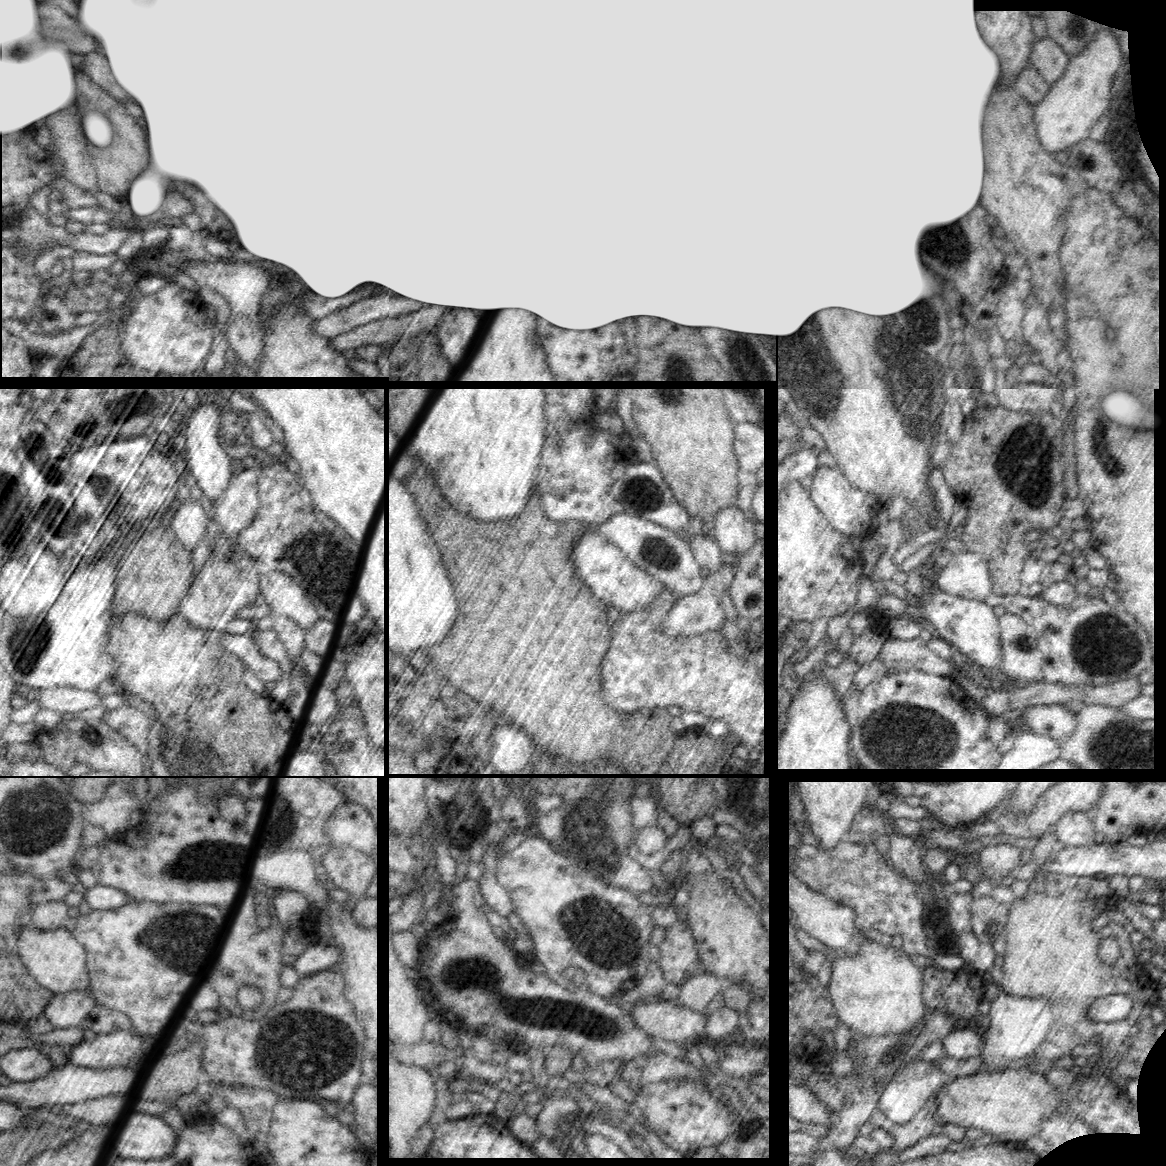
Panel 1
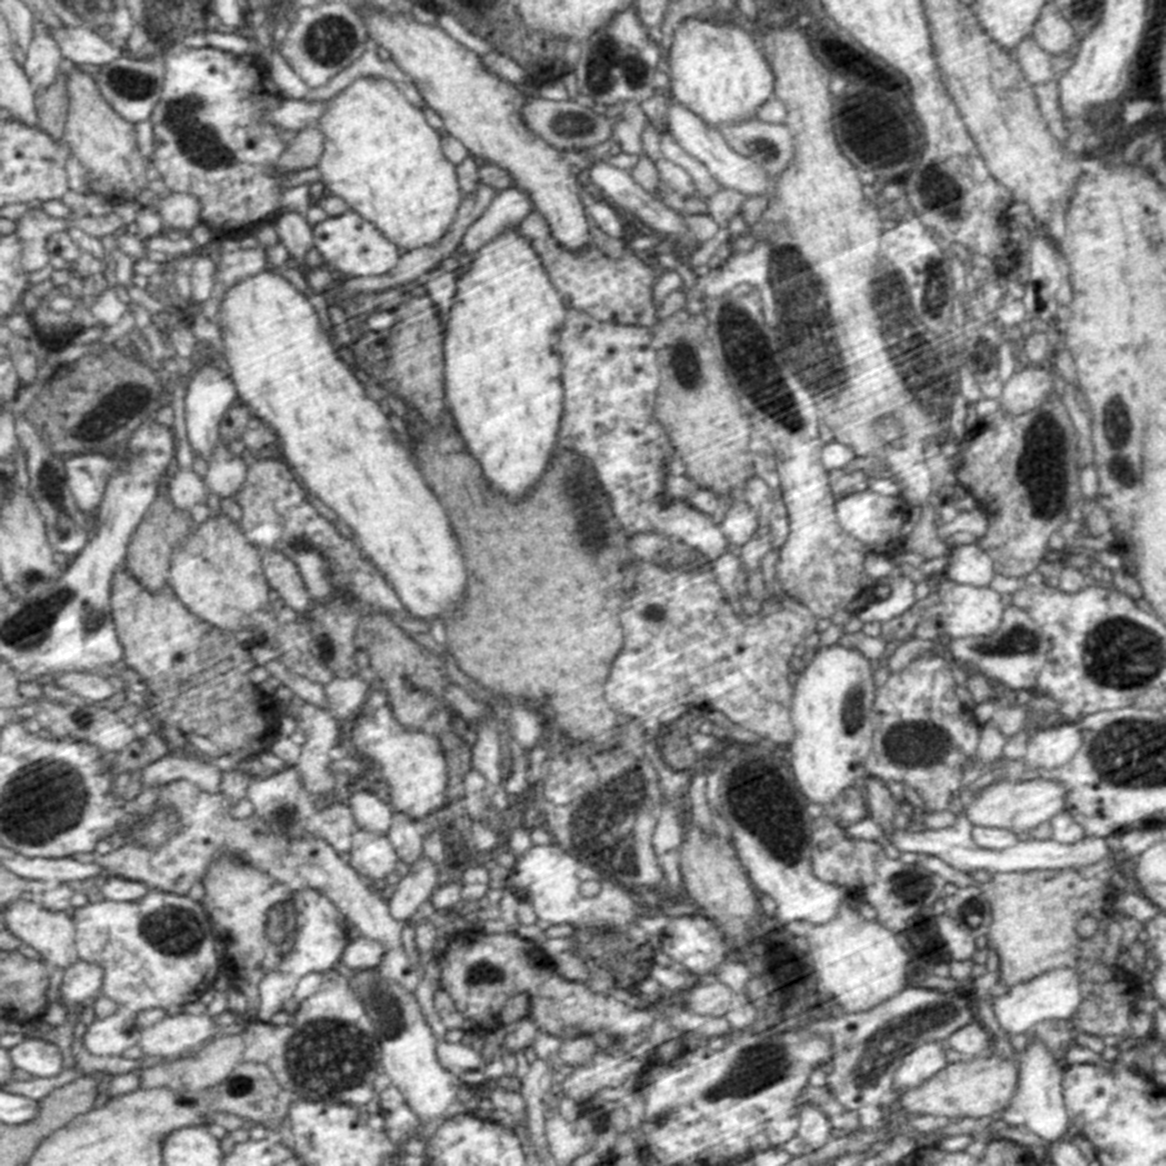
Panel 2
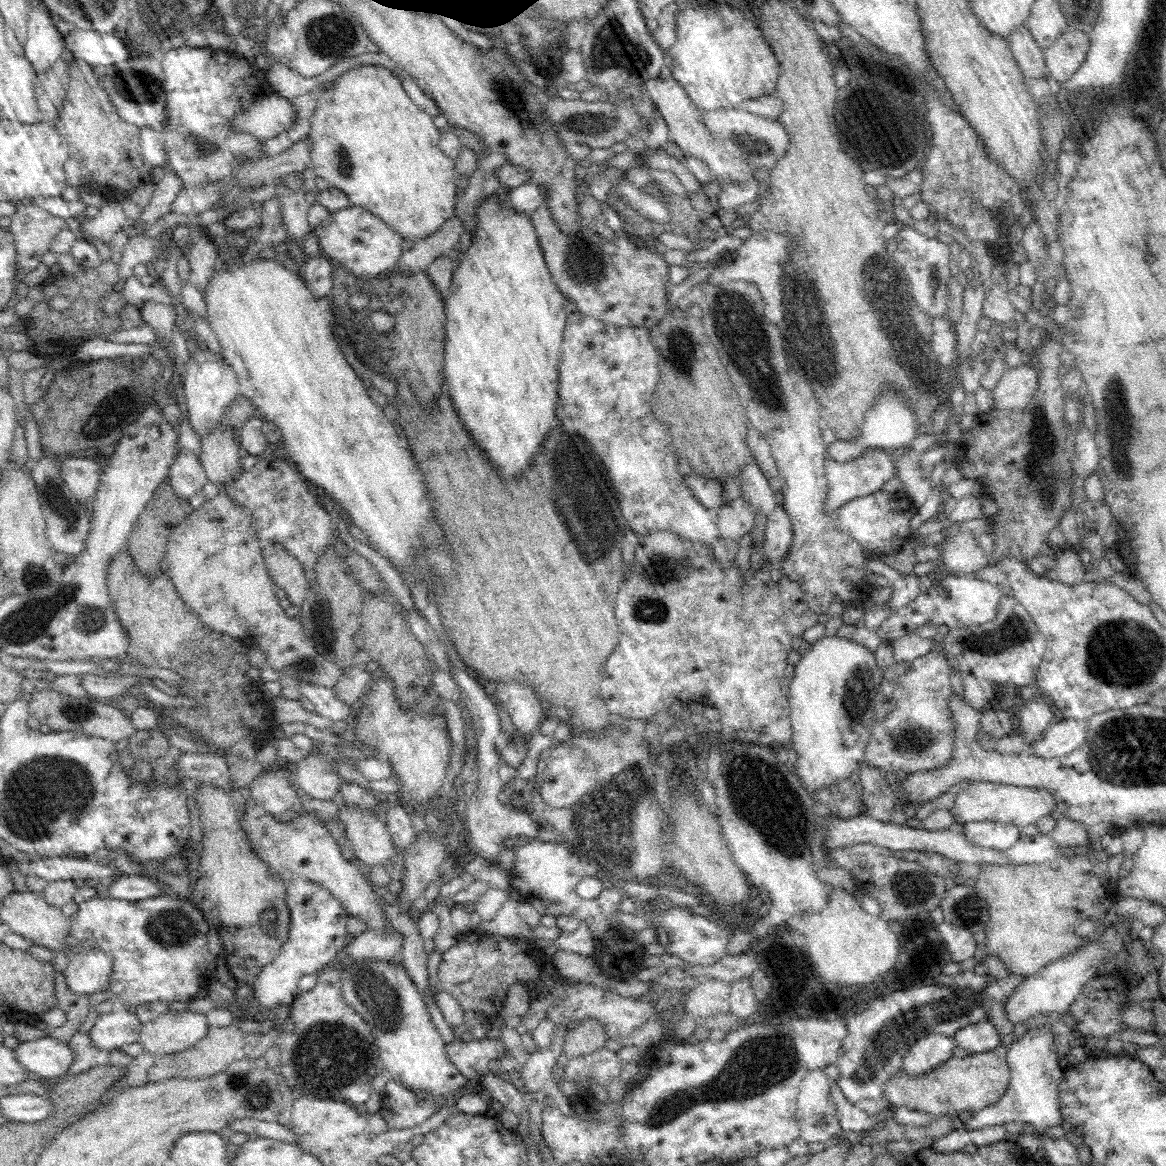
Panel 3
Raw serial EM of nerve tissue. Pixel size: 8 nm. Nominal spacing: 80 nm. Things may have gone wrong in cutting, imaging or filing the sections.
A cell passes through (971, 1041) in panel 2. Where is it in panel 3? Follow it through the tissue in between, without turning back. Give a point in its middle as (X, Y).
(983, 1037)

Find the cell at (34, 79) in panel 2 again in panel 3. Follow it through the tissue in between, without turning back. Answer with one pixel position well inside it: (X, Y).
(44, 46)

